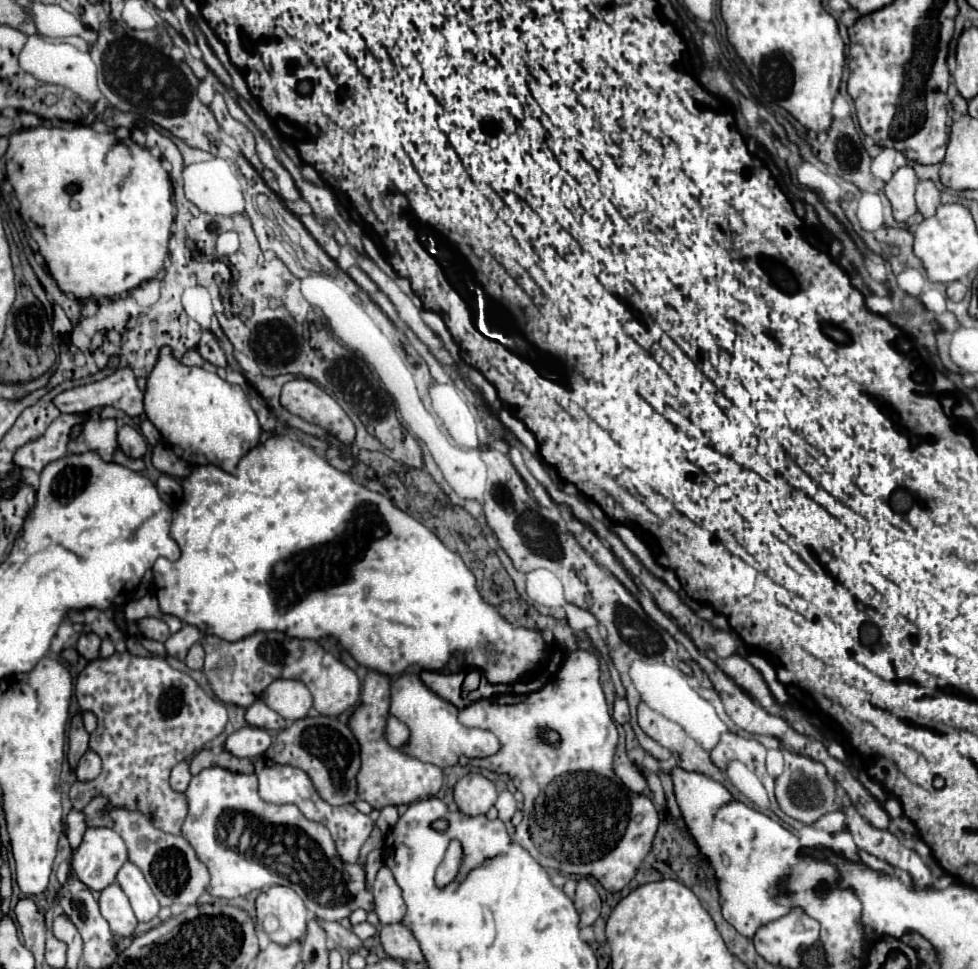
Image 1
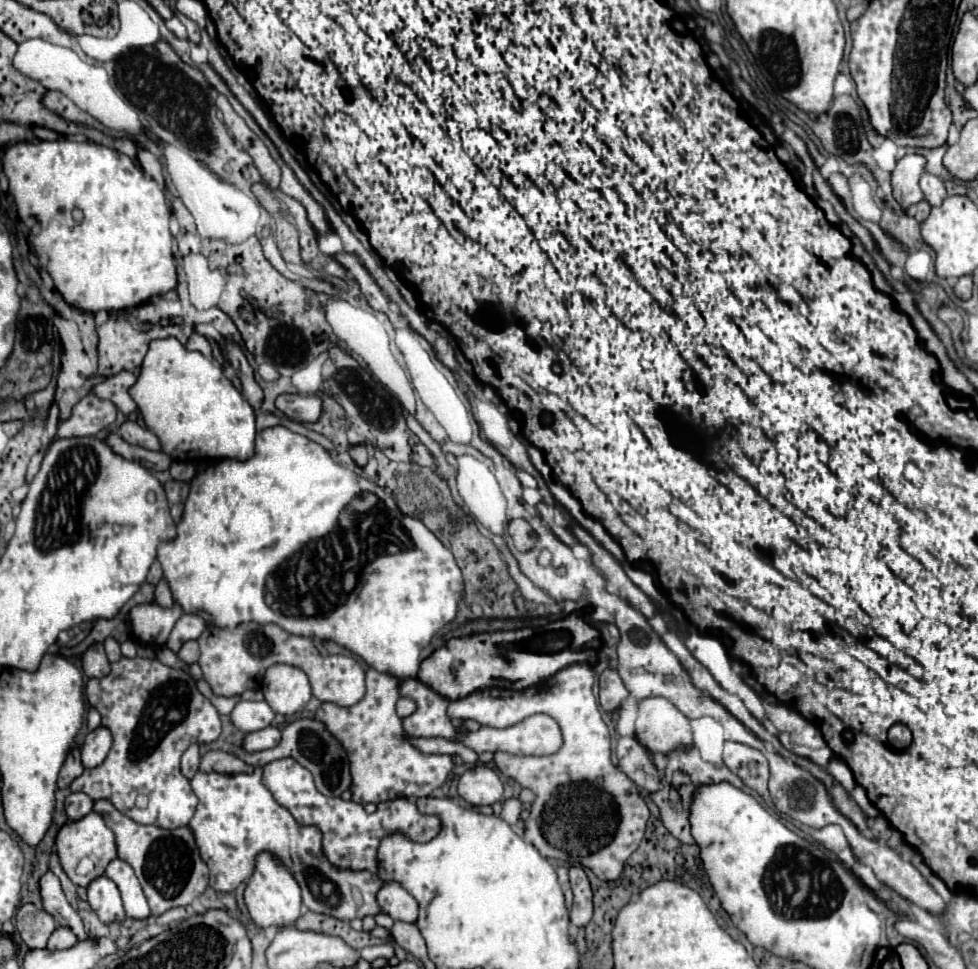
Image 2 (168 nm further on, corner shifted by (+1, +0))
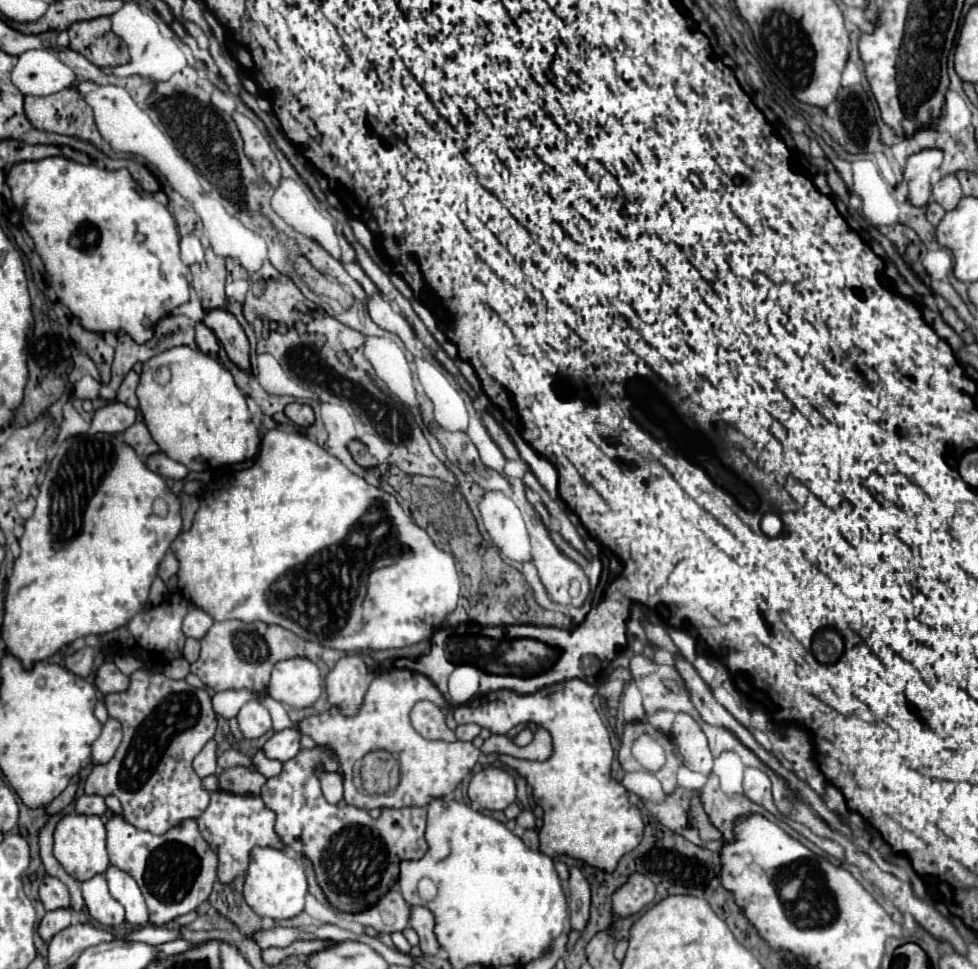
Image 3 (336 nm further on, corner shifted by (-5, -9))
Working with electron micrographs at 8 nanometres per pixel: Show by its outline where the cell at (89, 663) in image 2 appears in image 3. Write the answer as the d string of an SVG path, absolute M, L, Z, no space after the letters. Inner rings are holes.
M104 662L96 672L96 688L106 696L114 692L124 692L130 684L130 678L122 674L114 662Z

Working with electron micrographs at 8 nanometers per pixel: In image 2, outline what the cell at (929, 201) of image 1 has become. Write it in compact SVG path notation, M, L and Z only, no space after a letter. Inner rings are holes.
M924 173L924 175L922 175L922 179L920 179L920 189L922 189L924 199L928 201L930 207L942 205L942 201L948 197L942 179L936 177L936 175L930 175L930 173Z

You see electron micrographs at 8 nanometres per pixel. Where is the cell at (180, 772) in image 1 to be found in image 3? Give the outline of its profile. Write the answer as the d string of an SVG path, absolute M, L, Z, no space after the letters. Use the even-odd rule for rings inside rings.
M208 740L202 752L194 758L194 770L200 778L216 774L216 742Z

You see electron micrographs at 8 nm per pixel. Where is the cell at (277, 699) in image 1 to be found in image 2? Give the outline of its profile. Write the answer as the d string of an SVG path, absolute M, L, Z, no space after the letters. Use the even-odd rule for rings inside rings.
M272 665L262 683L266 703L280 715L294 715L310 701L310 683L306 673L292 665Z

